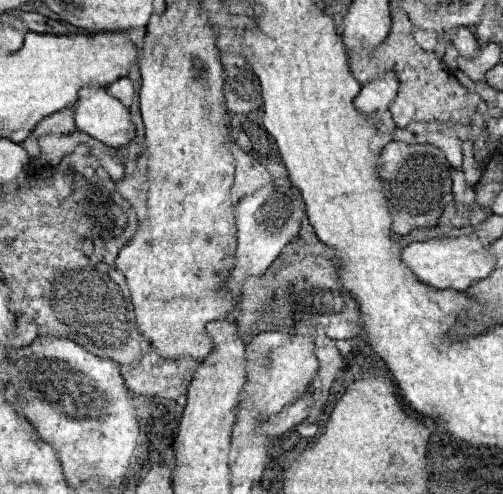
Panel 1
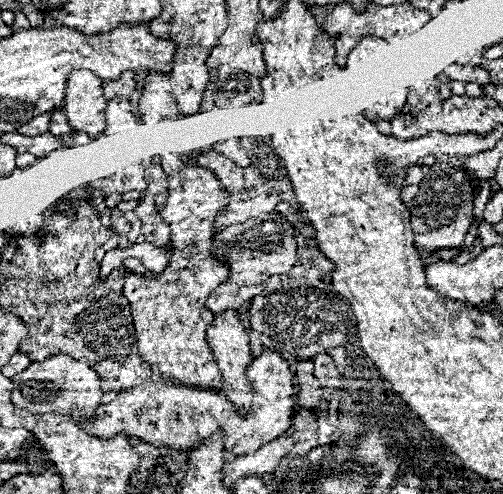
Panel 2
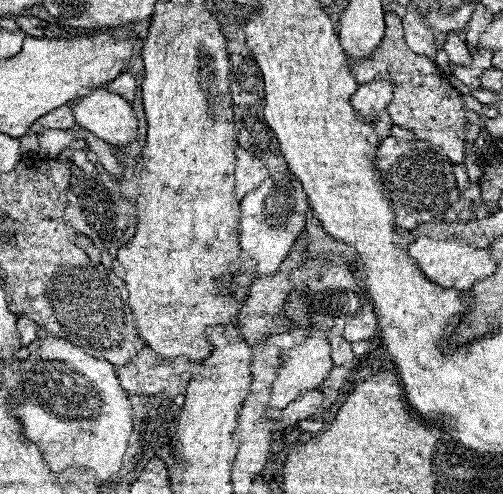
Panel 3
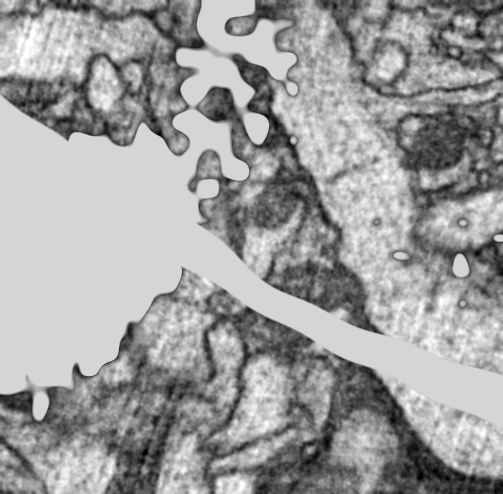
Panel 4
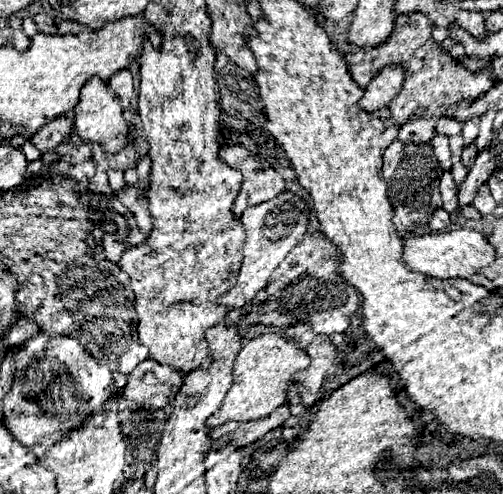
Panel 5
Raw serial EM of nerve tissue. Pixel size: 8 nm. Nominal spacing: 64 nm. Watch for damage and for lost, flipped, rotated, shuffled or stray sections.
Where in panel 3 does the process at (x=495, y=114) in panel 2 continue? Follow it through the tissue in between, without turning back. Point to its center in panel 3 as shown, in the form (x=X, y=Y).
(x=428, y=105)

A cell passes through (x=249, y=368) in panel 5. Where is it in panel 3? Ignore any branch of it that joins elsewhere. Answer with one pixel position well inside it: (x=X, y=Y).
(x=308, y=364)

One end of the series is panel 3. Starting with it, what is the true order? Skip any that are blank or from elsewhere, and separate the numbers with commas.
3, 1, 5, 4, 2

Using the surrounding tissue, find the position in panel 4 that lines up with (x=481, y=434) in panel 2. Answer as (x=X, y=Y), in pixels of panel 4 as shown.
(x=457, y=431)

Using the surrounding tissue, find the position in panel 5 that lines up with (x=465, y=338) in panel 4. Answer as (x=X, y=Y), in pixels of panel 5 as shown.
(x=464, y=347)

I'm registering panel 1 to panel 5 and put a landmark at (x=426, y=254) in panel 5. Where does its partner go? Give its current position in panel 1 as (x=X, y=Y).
(x=427, y=261)

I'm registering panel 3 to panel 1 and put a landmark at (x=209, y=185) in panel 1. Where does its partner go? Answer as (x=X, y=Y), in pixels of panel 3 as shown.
(x=209, y=190)

